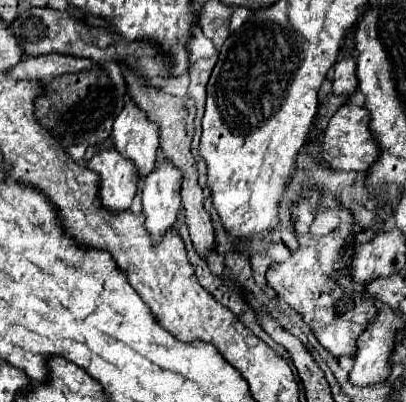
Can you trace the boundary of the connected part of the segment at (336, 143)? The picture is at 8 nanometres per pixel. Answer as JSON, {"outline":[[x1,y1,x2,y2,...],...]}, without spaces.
{"outline":[[348,102,330,118,330,124,322,138,322,158,328,166,350,172,366,172,380,158,380,148,370,134,370,116,364,106]]}

